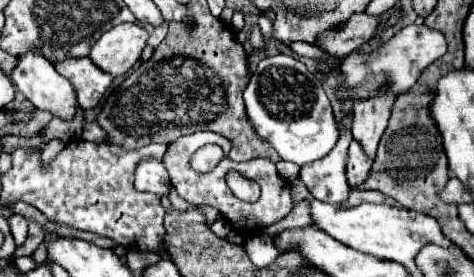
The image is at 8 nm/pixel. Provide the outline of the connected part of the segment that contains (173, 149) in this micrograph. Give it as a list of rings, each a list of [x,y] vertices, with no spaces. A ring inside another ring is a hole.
[[[198,131],[198,133],[192,133],[192,135],[184,135],[180,139],[176,139],[174,143],[168,145],[168,151],[164,155],[164,165],[170,173],[170,179],[178,191],[178,195],[182,199],[186,199],[188,203],[192,205],[212,205],[216,207],[230,223],[234,229],[238,231],[254,231],[262,225],[272,225],[272,223],[278,223],[280,219],[284,219],[290,211],[292,211],[292,197],[290,197],[290,185],[278,175],[276,171],[276,165],[270,161],[270,159],[252,159],[252,161],[246,161],[246,163],[236,163],[228,157],[230,153],[230,141],[226,141],[222,135],[216,135],[212,131]],[[208,143],[216,143],[222,147],[224,151],[224,159],[216,165],[216,171],[212,173],[198,173],[190,167],[190,157],[198,151],[198,147],[204,147]],[[230,169],[236,169],[240,171],[244,177],[248,179],[254,179],[258,181],[258,185],[262,187],[262,195],[258,199],[258,203],[246,203],[246,201],[240,201],[226,185],[224,177]]]

